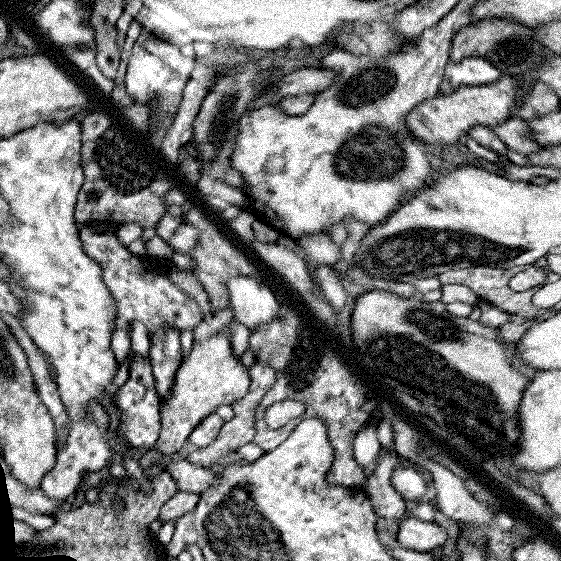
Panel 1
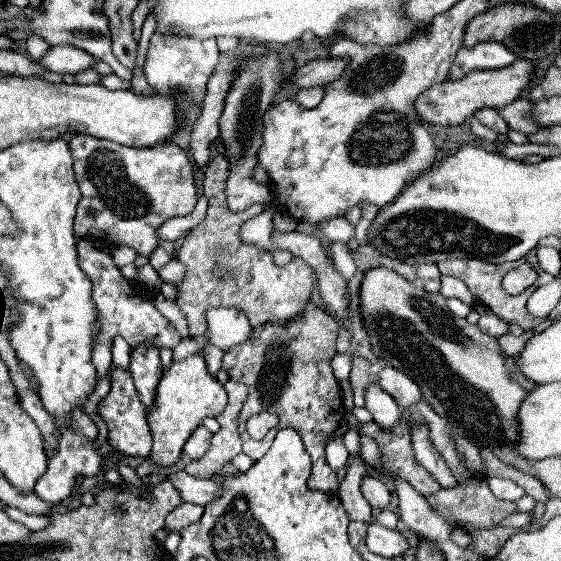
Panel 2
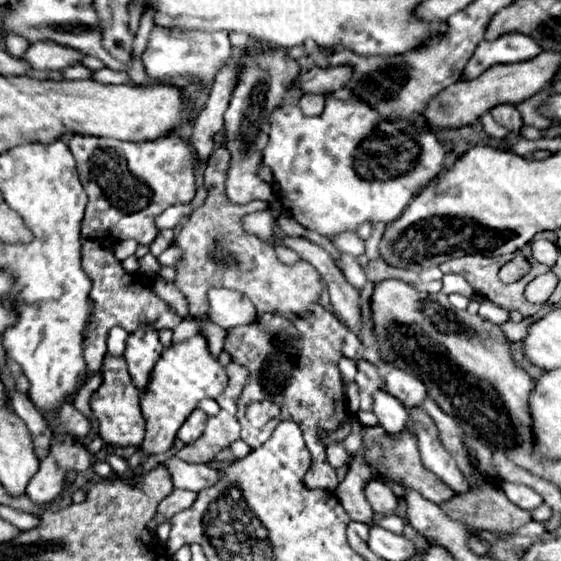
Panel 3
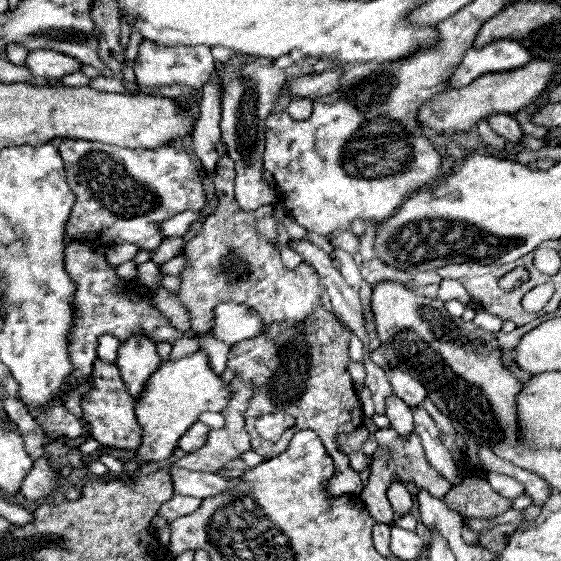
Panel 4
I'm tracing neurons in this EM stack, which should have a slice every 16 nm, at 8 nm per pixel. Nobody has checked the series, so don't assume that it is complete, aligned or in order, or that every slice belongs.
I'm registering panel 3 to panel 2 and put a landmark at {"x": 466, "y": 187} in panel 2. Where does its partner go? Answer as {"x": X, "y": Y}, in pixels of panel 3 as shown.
{"x": 468, "y": 188}

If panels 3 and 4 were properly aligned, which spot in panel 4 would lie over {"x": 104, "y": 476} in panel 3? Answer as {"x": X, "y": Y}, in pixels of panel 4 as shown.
{"x": 101, "y": 476}

